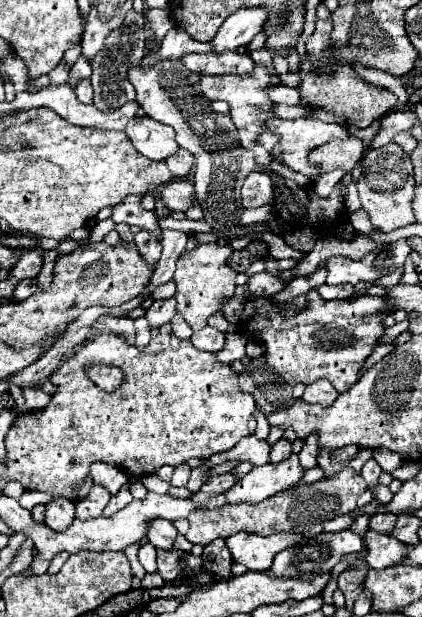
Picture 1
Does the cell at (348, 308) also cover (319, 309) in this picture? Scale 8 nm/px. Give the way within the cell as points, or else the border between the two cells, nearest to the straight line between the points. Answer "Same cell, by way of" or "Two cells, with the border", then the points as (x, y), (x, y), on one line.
Same cell, by way of (333, 311)

